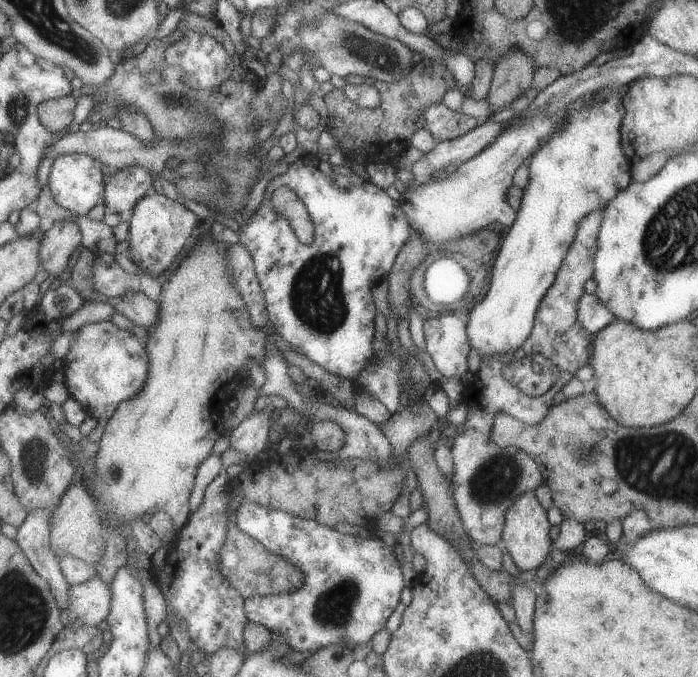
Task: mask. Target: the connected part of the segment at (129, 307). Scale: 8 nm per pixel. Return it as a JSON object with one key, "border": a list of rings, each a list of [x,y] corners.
{"border":[[[128,292],[126,296],[112,298],[111,304],[134,324],[141,325],[149,332],[158,322],[160,322],[160,312],[162,305],[159,301],[148,298],[144,292]]]}

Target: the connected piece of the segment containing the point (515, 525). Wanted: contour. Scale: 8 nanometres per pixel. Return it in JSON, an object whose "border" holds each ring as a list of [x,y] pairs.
{"border":[[[528,490],[522,496],[518,496],[518,500],[510,506],[509,512],[506,513],[506,526],[501,546],[506,548],[514,564],[522,572],[538,570],[540,566],[544,566],[546,558],[552,552],[553,541],[550,539],[550,526],[546,510],[542,508],[533,490]]]}

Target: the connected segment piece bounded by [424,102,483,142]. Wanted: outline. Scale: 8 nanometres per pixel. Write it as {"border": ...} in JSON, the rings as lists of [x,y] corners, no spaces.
{"border":[[[444,102],[430,106],[424,118],[428,120],[427,129],[439,142],[466,136],[483,123],[483,120],[468,116],[463,111],[451,109]]]}

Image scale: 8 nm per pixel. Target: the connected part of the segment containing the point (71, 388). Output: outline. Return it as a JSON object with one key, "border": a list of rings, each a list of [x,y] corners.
{"border":[[[111,320],[84,325],[77,331],[78,336],[64,358],[66,388],[70,396],[82,402],[90,415],[110,421],[123,402],[136,398],[146,388],[152,366],[150,352],[132,330],[119,328]]]}

